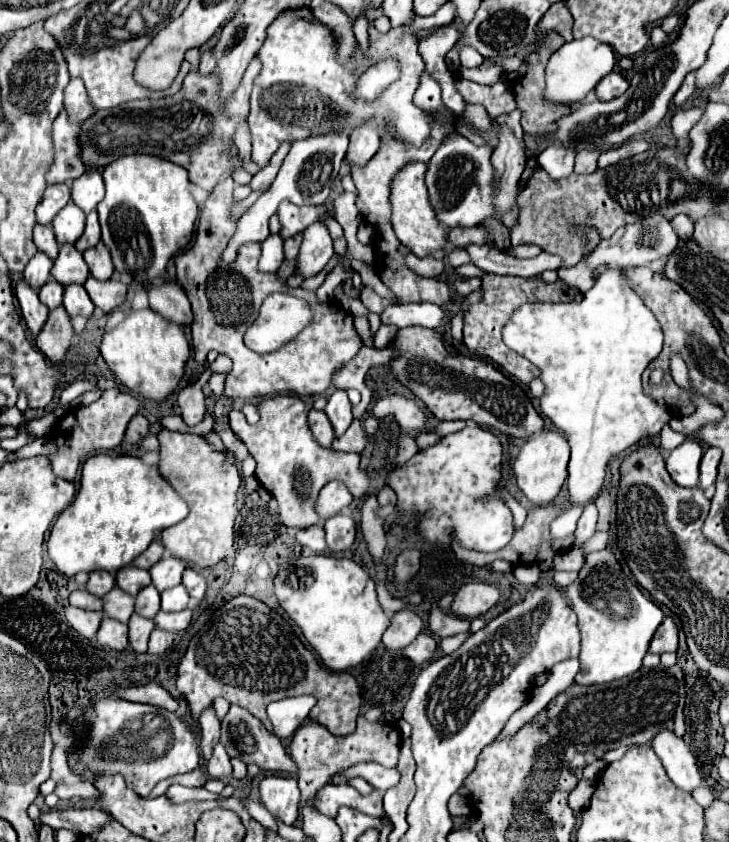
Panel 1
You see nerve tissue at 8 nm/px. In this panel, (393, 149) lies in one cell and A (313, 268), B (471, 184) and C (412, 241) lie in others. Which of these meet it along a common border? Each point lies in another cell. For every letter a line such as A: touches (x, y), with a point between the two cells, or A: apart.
A: apart
B: touches (438, 147)
C: touches (392, 180)

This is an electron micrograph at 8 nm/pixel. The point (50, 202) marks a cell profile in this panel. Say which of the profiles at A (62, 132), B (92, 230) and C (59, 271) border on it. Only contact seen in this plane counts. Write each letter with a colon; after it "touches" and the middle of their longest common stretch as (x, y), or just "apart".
A: touches (59, 183)
B: apart
C: apart

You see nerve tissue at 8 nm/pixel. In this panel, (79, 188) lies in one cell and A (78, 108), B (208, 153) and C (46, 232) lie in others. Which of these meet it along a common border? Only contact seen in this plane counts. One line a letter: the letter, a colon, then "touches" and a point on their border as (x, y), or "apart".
A: apart
B: touches (93, 169)
C: apart

